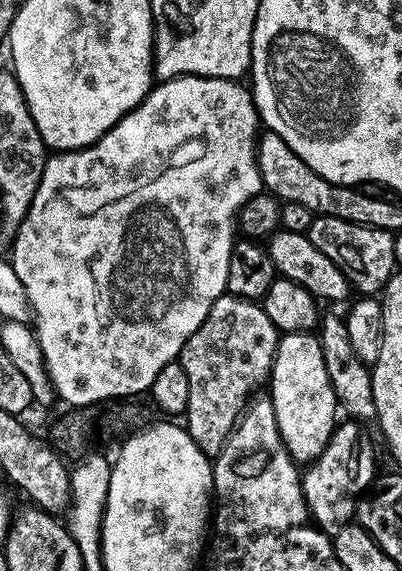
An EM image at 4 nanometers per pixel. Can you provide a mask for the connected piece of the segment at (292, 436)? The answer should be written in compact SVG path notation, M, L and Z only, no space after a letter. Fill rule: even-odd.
M286 332L281 335L272 363L270 399L278 418L282 442L297 465L304 466L316 460L326 450L332 432L338 423L336 395L326 374L322 346L312 332Z

